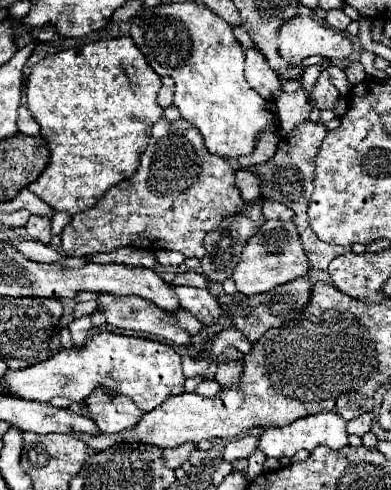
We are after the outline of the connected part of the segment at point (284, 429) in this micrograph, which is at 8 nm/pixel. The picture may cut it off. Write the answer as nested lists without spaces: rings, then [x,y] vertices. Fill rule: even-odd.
[[[316,414],[316,416],[304,416],[300,420],[294,420],[288,426],[266,426],[262,428],[262,434],[258,436],[258,450],[262,450],[266,456],[274,458],[292,458],[298,450],[314,450],[316,446],[328,446],[332,450],[340,450],[348,446],[348,432],[346,432],[346,420],[336,414]]]

